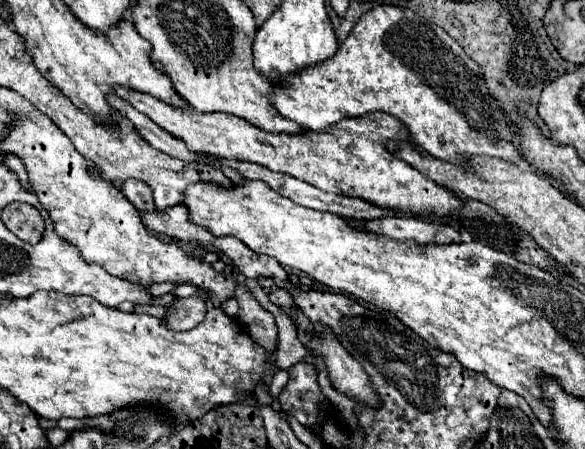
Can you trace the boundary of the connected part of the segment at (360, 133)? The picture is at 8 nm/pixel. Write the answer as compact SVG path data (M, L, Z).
M113 88L113 90L119 98L127 100L135 110L149 116L165 132L183 140L191 152L205 152L205 154L215 154L215 156L221 156L221 158L257 162L257 164L261 164L269 170L283 172L283 174L289 174L289 176L299 178L303 182L309 182L309 184L313 184L313 186L317 186L325 192L371 200L373 204L383 204L383 208L407 208L415 216L445 218L445 220L449 220L451 226L459 228L459 208L463 206L463 202L457 196L453 196L449 190L435 186L433 180L429 180L427 176L417 172L413 166L409 166L401 158L387 152L385 140L405 140L405 142L411 142L411 140L407 140L407 130L403 128L403 124L399 124L393 116L387 116L383 112L369 112L369 114L363 114L363 116L357 116L357 118L351 118L351 120L339 120L337 124L333 124L331 128L327 128L323 132L307 130L303 134L271 134L271 132L265 132L265 130L249 124L247 120L241 120L237 116L227 116L223 112L199 114L197 110L175 108L175 106L155 98L155 96L137 92L133 88Z

